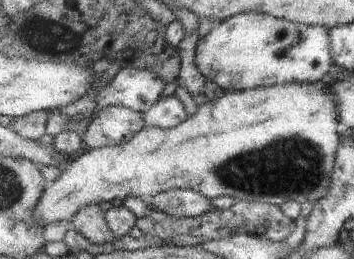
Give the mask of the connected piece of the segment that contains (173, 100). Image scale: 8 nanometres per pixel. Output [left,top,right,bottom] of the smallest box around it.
[144,95,188,129]

